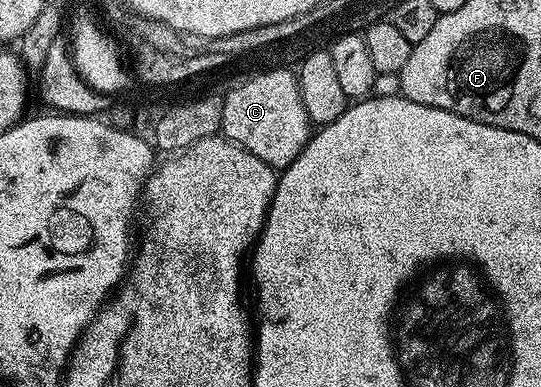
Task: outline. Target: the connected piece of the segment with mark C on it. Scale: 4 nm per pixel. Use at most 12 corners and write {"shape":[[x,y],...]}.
{"shape":[[271,67],[222,96],[222,134],[288,167],[313,134],[299,77]]}

